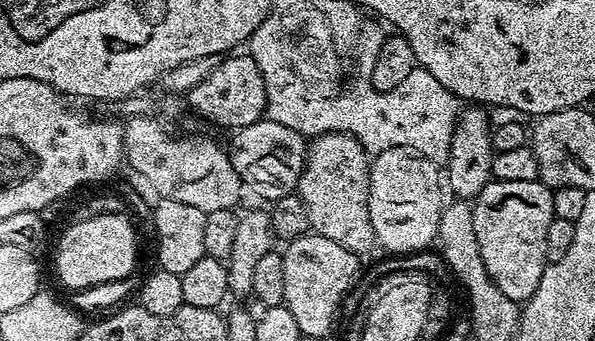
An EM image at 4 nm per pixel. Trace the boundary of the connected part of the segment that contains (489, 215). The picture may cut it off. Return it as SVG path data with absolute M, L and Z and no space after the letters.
M491 180L476 196L472 204L474 214L474 234L478 234L478 250L482 250L482 262L490 278L506 294L506 298L523 302L538 290L538 282L544 273L546 263L546 230L550 230L553 189L539 180L534 182L502 182Z

